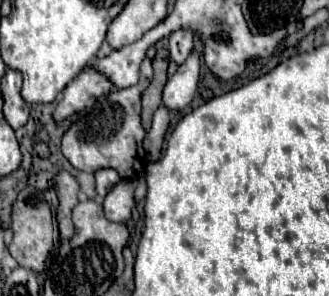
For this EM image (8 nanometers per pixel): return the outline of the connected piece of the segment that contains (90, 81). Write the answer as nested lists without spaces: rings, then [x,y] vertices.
[[[86,67],[86,71],[82,71],[62,91],[62,101],[54,111],[54,119],[62,121],[72,113],[90,107],[98,97],[106,95],[110,89],[112,89],[112,81],[106,75],[102,75],[94,67]]]

